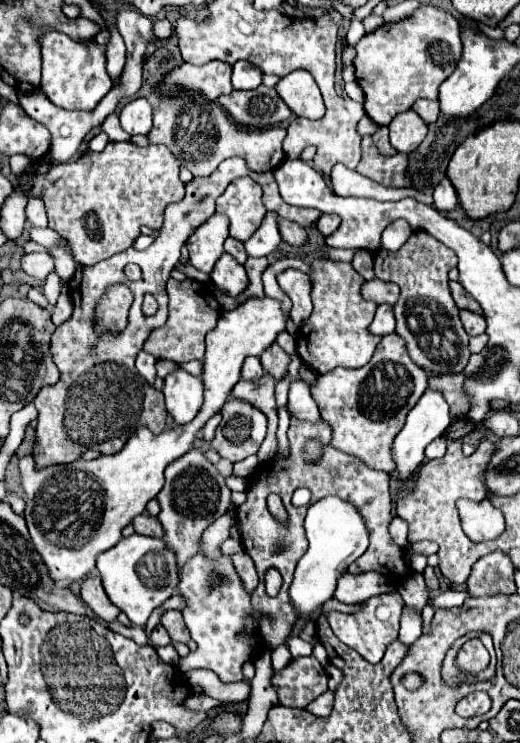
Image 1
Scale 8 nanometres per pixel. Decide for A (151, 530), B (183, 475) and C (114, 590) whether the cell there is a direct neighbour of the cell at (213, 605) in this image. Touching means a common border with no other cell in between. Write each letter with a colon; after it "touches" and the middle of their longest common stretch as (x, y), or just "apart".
A: apart
B: touches (188, 560)
C: touches (179, 581)

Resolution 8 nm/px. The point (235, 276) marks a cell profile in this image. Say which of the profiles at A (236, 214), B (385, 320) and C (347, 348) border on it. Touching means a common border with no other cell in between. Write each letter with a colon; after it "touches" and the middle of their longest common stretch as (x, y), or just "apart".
A: apart
B: apart
C: apart

